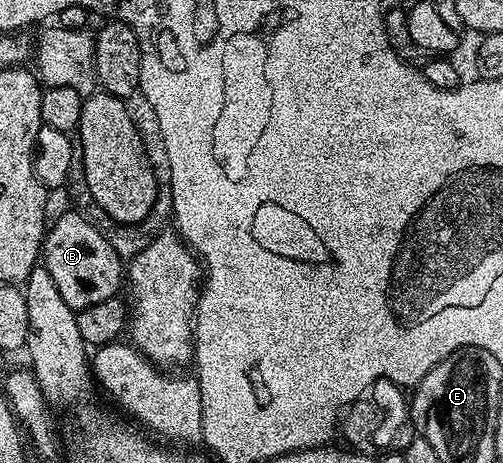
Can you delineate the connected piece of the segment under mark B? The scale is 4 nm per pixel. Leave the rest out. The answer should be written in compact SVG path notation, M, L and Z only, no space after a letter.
M78 212L63 214L46 227L43 236L41 264L53 276L61 300L76 312L93 308L101 300L109 300L120 293L125 282L125 262L119 259L120 251L99 231L95 225Z

